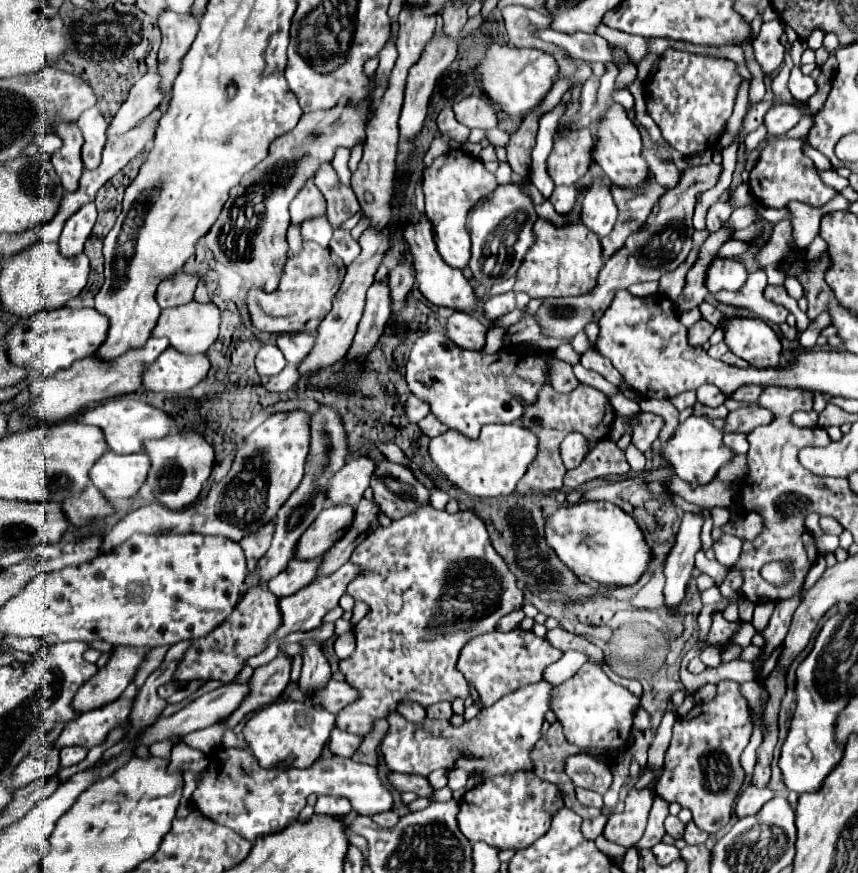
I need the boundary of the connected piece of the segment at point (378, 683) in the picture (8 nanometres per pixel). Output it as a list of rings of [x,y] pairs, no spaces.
[[[426,506],[412,516],[396,520],[388,528],[378,528],[378,532],[366,536],[352,552],[350,562],[362,568],[362,576],[348,584],[348,594],[354,596],[354,600],[368,604],[370,610],[354,626],[354,654],[340,662],[340,672],[344,672],[348,684],[358,690],[360,700],[338,712],[336,728],[366,736],[376,720],[386,718],[404,700],[418,702],[424,708],[442,700],[466,700],[470,688],[464,676],[456,672],[460,650],[472,638],[494,632],[500,618],[522,610],[524,606],[524,592],[518,588],[516,576],[506,562],[494,552],[482,520],[472,512],[460,510],[458,514],[448,514]]]

